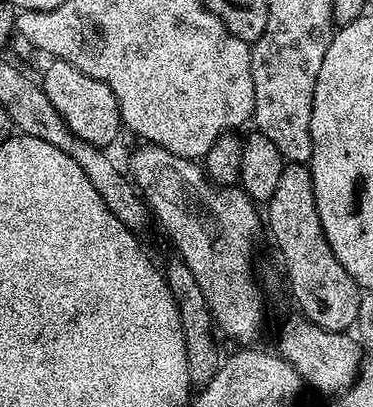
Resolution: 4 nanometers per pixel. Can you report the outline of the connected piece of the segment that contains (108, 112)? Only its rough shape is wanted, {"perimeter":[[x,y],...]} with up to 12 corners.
{"perimeter":[[56,58],[44,93],[78,138],[109,146],[122,132],[106,82]]}

